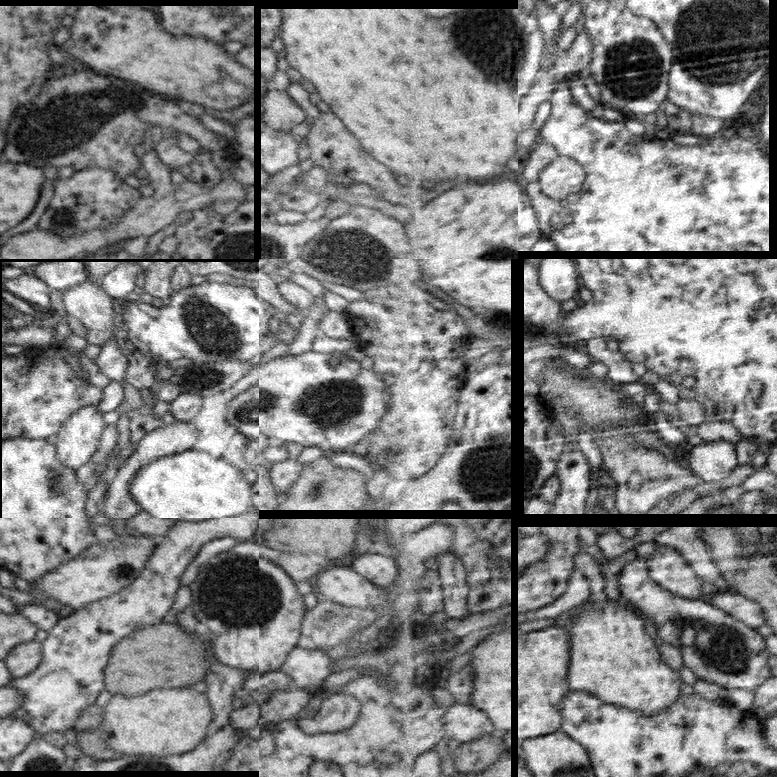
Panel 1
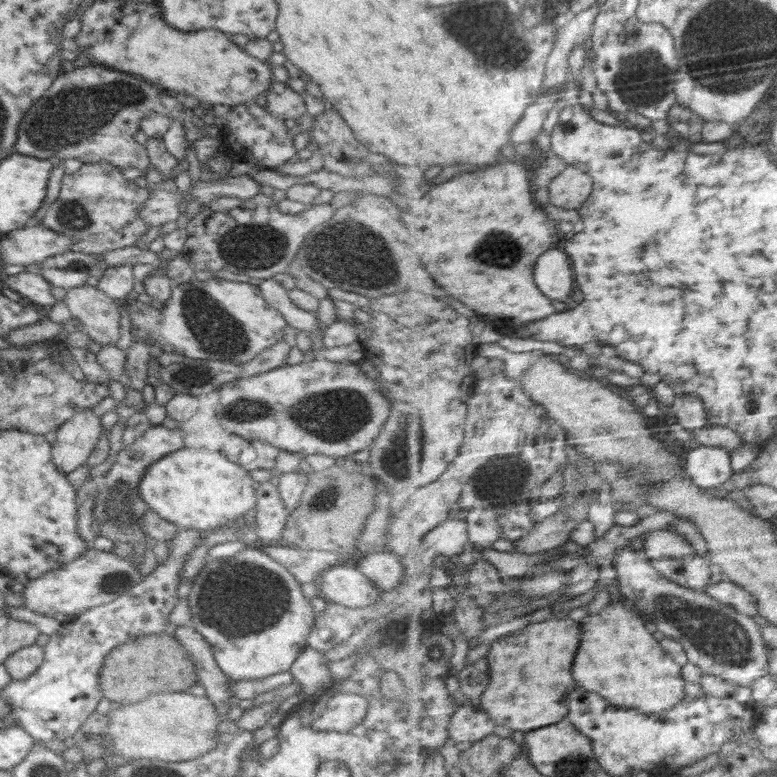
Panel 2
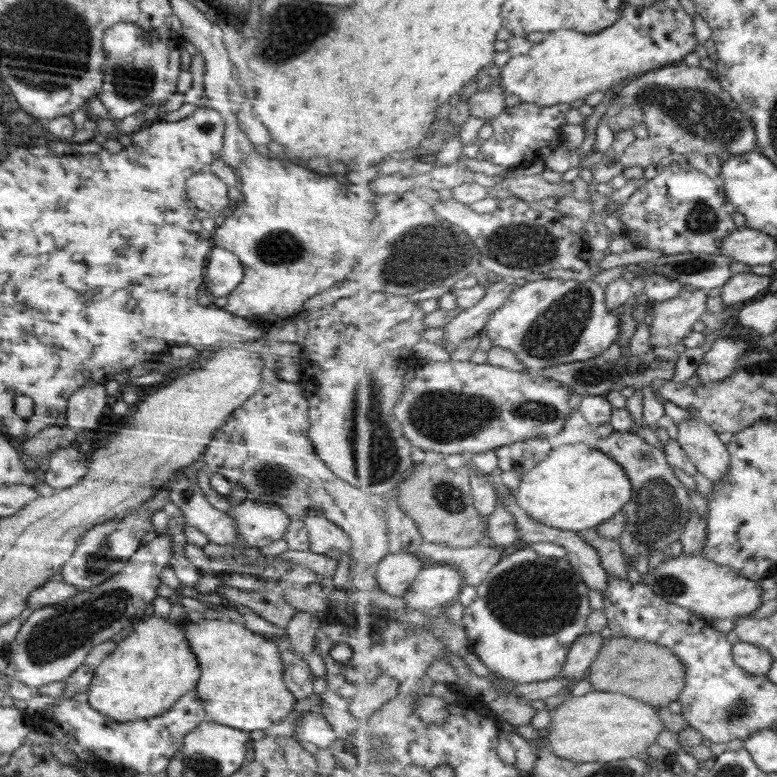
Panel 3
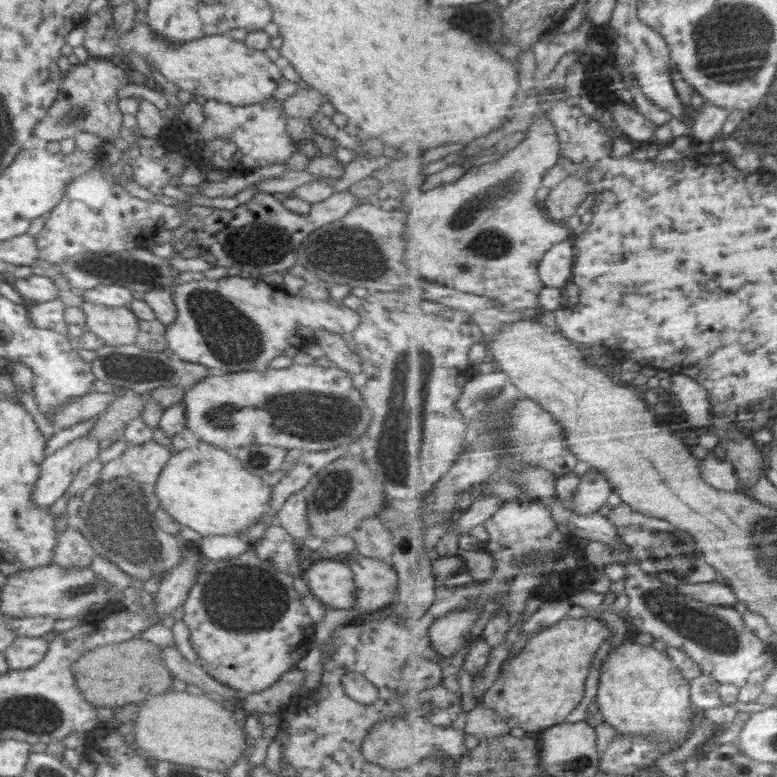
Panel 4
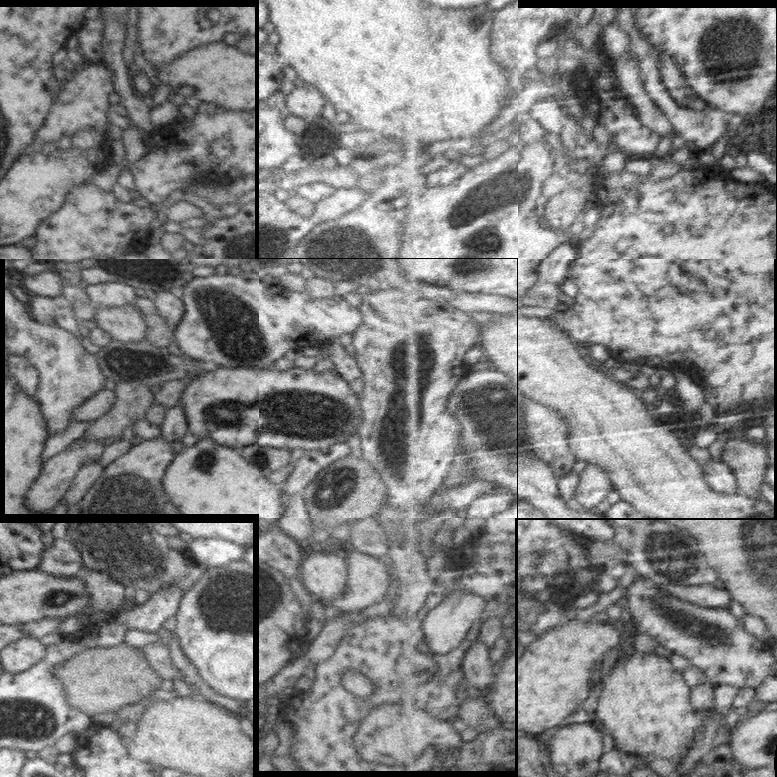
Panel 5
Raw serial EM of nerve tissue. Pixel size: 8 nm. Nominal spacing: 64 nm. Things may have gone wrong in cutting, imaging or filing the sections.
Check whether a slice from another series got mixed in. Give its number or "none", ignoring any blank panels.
none

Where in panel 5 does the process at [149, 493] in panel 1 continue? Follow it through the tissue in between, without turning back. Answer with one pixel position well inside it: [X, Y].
[214, 485]

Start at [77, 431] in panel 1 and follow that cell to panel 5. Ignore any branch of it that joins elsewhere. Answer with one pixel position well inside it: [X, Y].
[58, 472]

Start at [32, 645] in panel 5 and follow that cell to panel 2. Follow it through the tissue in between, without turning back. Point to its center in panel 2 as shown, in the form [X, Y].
[22, 664]

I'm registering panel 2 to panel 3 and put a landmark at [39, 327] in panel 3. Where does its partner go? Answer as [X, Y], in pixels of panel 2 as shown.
[737, 327]

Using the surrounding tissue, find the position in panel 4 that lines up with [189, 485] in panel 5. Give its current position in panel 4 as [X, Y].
[184, 490]

